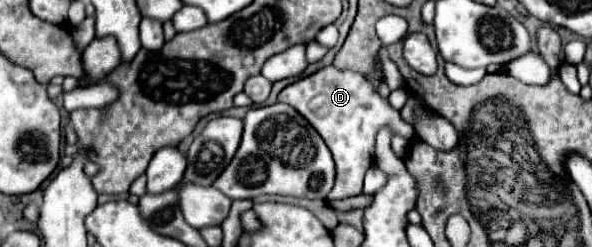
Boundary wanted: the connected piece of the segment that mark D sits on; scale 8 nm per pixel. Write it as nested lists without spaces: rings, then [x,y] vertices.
[[[324,66],[318,72],[286,86],[278,94],[278,102],[286,102],[296,108],[330,148],[336,162],[336,184],[328,194],[330,202],[362,194],[362,180],[366,170],[374,164],[374,140],[382,126],[388,124],[396,130],[396,134],[406,138],[412,138],[414,134],[412,126],[400,118],[400,112],[390,106],[388,98],[382,98],[374,84],[354,70]]]

